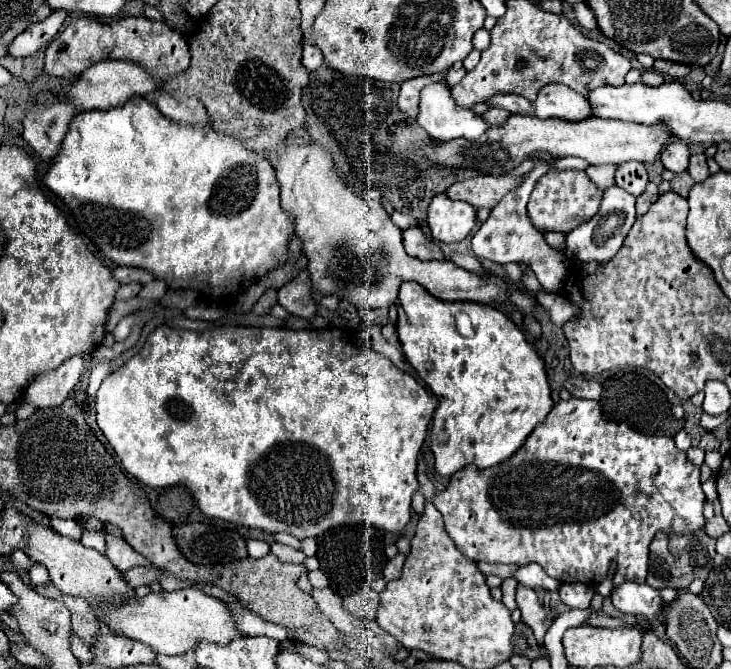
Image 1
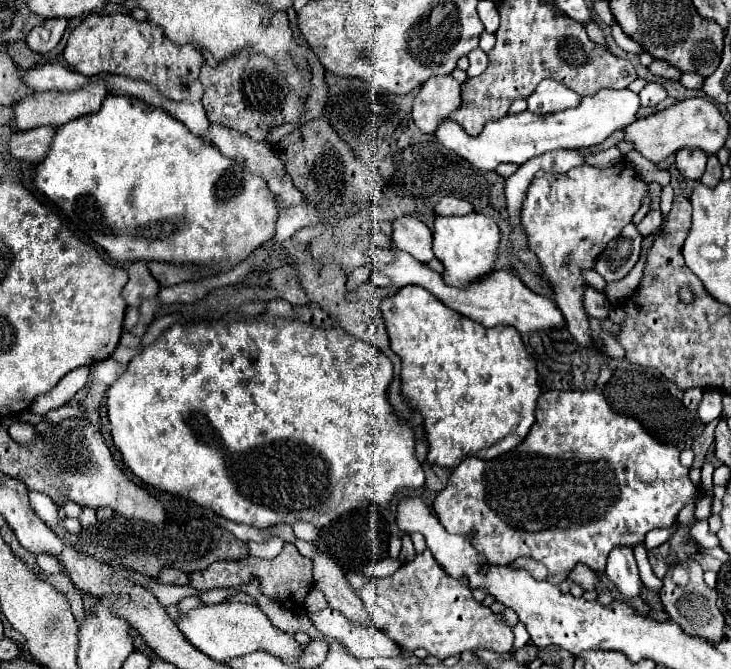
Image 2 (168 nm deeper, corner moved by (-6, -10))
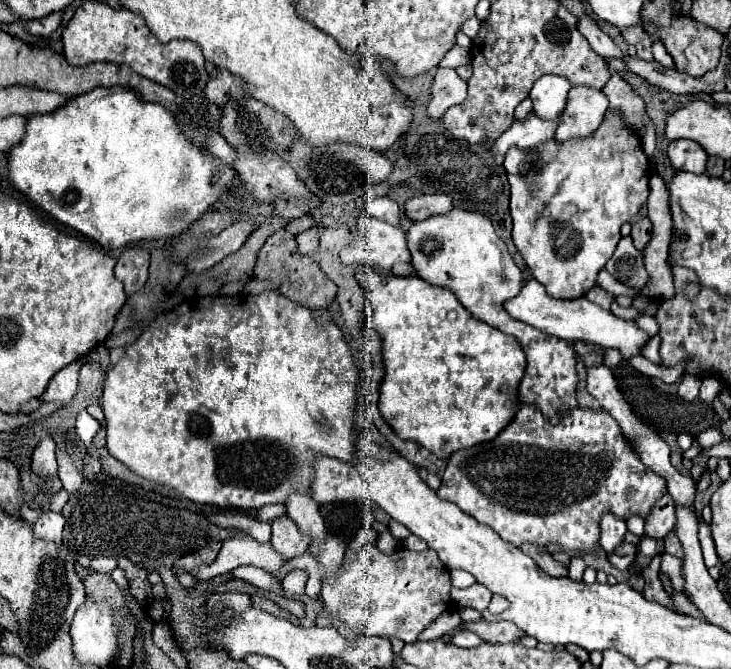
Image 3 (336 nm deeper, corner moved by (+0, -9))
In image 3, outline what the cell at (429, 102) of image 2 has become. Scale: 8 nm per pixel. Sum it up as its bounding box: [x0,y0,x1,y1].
[427,69,467,121]

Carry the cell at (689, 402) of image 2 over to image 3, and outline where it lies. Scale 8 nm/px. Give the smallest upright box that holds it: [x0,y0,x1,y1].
[677,377,701,401]

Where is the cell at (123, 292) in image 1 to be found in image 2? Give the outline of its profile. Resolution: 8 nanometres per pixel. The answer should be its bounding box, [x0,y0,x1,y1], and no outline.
[123,260,159,308]

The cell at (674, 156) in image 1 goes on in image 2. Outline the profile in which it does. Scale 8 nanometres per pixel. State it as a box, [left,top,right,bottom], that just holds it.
[677,148,707,180]

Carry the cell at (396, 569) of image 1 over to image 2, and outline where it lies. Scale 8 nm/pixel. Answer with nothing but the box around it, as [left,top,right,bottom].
[363,558,401,578]

